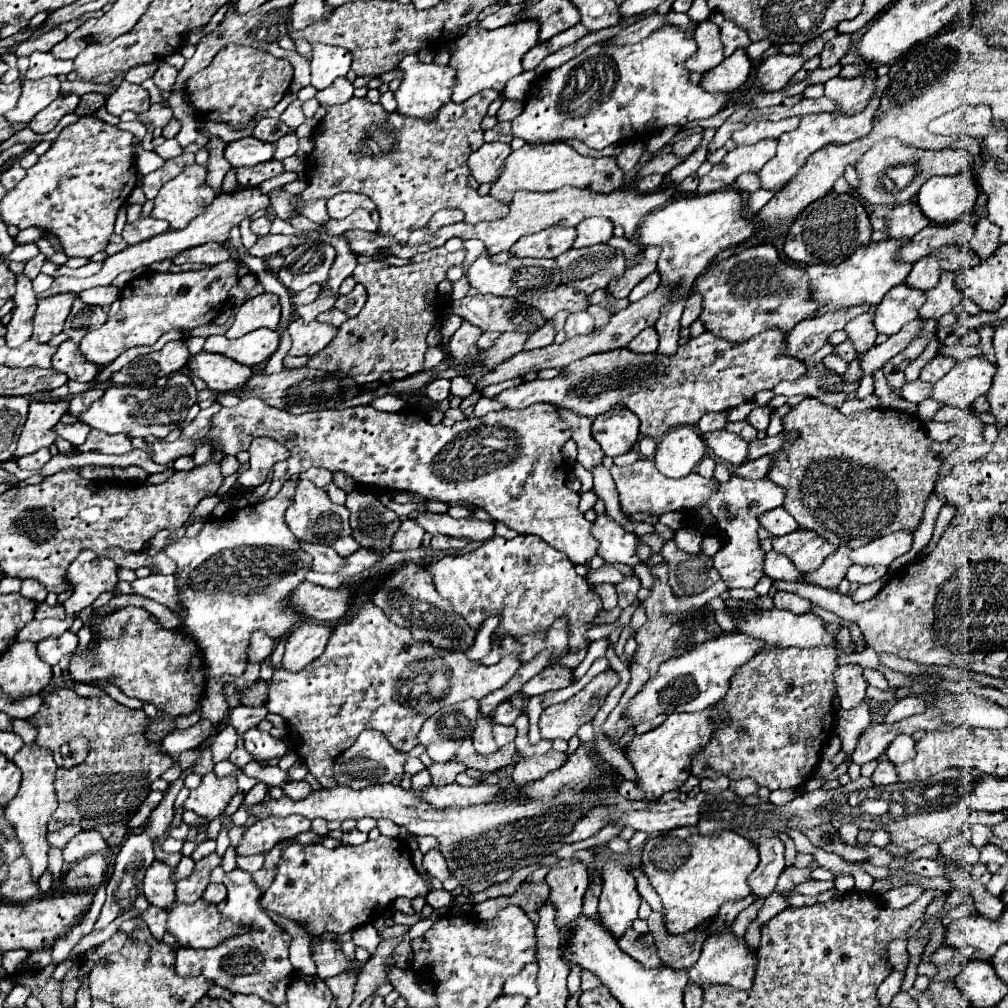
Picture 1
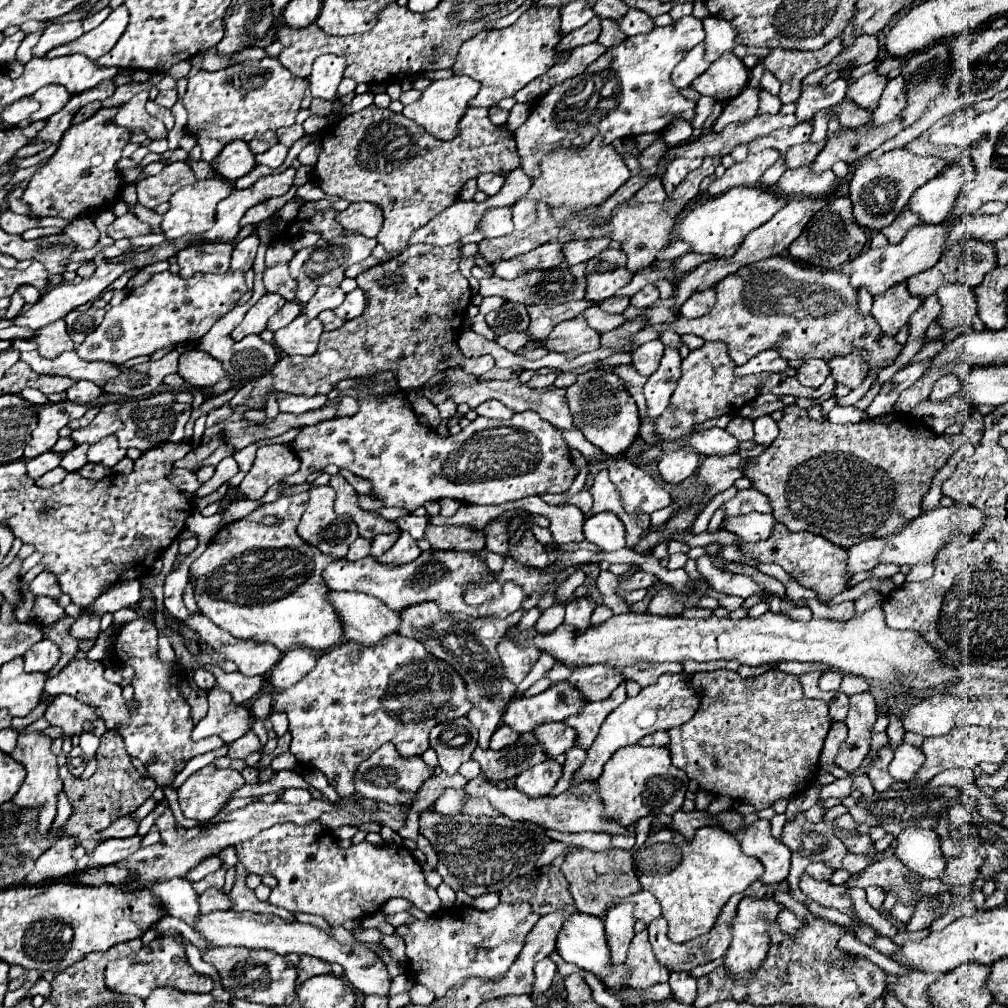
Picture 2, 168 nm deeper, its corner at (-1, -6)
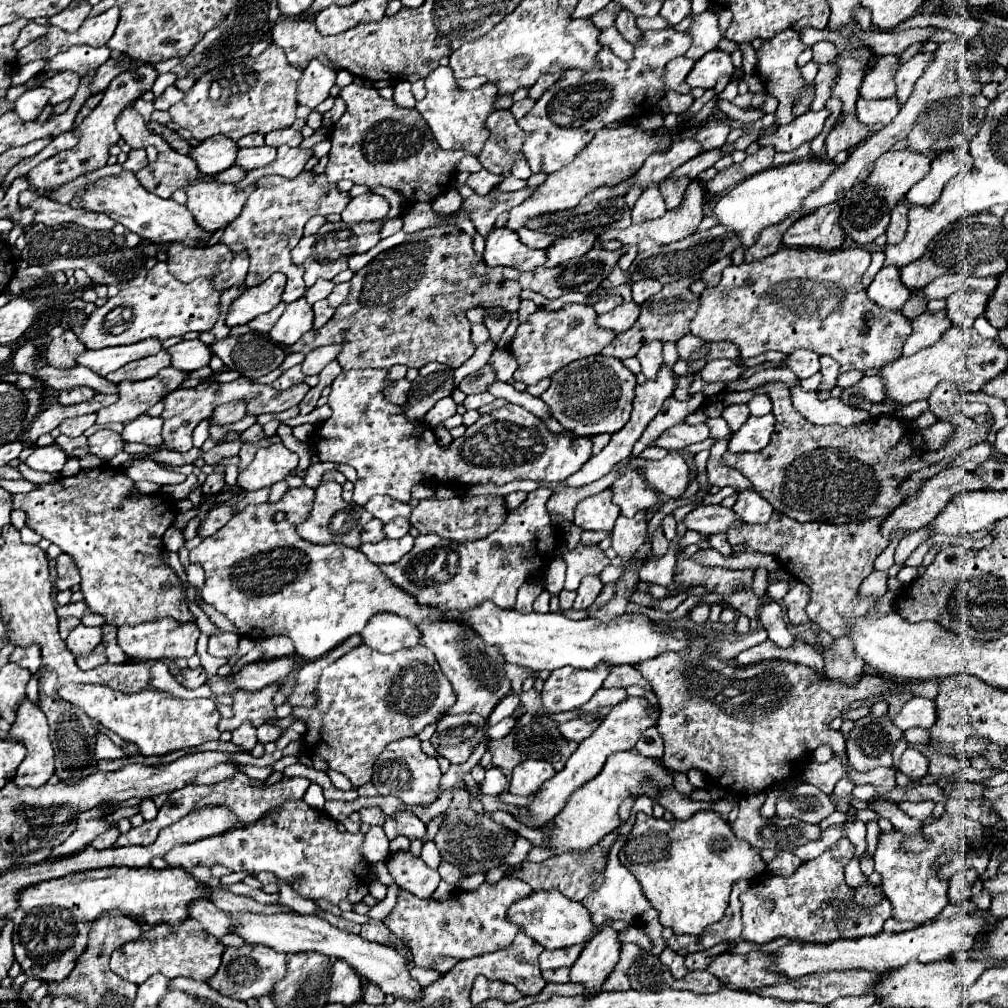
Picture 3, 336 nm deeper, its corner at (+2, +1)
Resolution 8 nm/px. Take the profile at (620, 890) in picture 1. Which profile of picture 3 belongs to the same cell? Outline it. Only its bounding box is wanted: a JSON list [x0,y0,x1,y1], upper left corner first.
[569,925,619,997]

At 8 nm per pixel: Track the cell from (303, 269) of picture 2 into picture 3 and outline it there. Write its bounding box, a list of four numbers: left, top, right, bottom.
[293,221,381,287]

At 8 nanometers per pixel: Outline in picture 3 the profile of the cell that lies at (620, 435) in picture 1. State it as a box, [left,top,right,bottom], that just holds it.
[541,355,635,437]

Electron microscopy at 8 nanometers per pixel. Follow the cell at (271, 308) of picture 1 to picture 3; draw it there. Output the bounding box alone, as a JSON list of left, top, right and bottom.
[227,273,285,327]

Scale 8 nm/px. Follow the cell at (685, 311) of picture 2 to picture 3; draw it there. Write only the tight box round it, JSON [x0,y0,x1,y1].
[701,257,731,287]

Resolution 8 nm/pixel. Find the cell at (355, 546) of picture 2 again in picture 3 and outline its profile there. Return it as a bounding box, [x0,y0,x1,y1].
[361,519,385,543]

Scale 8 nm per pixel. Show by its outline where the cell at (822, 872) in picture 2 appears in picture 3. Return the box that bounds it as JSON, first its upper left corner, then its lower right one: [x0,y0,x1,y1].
[741,839,891,943]

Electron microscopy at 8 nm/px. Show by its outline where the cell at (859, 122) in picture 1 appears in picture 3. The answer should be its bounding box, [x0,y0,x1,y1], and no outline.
[895,53,933,105]

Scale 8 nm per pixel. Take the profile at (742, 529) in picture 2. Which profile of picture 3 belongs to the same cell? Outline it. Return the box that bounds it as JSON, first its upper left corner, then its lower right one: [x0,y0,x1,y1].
[685,505,743,535]

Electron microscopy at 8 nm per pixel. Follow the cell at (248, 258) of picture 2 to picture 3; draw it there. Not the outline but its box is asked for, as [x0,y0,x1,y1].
[213,253,249,291]

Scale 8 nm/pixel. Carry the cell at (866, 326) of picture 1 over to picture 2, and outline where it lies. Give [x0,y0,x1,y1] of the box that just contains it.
[830,348,870,388]

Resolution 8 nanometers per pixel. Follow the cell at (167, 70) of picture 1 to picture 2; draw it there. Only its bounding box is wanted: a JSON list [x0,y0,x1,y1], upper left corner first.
[154,88,176,108]

